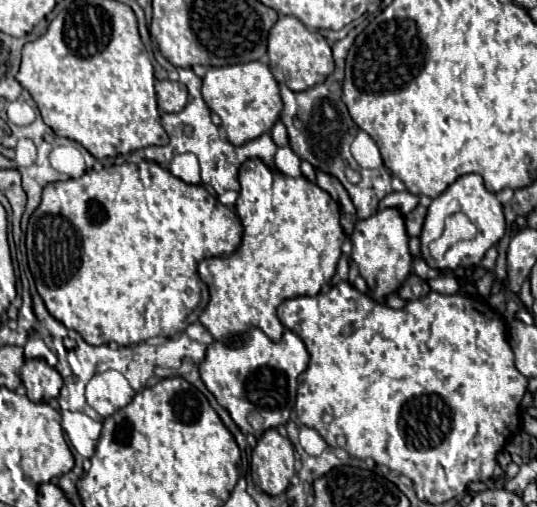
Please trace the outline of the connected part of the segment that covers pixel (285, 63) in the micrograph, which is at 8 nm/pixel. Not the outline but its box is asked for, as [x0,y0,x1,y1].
[269,17,335,91]

